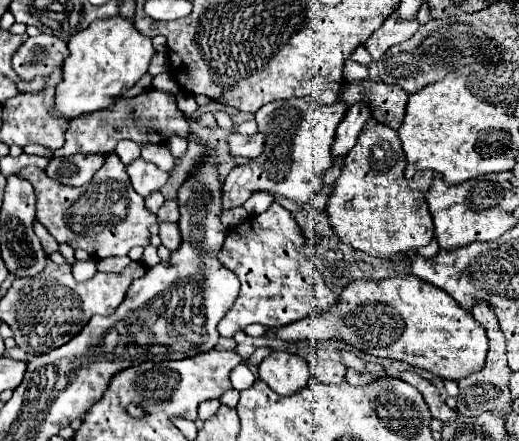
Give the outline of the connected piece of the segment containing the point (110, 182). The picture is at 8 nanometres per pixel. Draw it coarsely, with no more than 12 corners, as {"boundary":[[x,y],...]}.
{"boundary":[[108,153],[82,187],[38,167],[36,219],[96,259],[150,245],[156,217]]}

